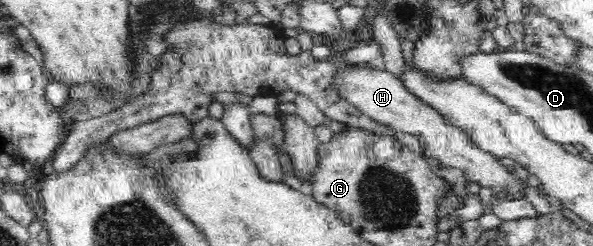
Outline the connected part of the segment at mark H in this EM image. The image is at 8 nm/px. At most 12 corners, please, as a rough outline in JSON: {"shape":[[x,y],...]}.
{"shape":[[339,73],[343,98],[508,200],[526,182],[391,73]]}

